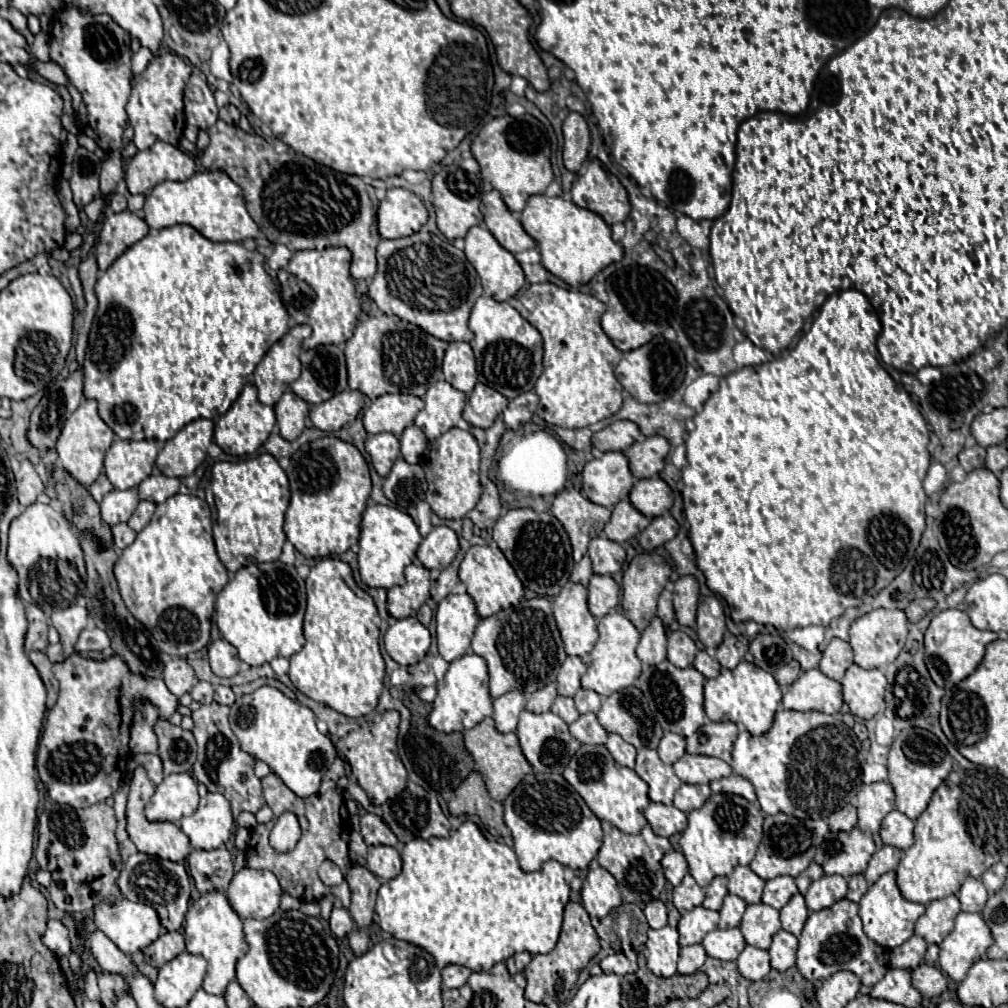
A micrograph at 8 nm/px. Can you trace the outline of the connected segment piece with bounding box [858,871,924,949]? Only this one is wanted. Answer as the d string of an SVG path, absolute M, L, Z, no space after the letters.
M888 871L886 875L882 875L868 891L866 895L860 899L860 919L862 919L862 925L864 925L864 933L880 943L882 947L886 949L894 949L898 945L902 945L906 939L910 939L910 935L914 933L914 925L918 921L918 917L922 915L924 911L924 905L920 903L912 903L912 901L906 901L896 885L896 873L894 871Z

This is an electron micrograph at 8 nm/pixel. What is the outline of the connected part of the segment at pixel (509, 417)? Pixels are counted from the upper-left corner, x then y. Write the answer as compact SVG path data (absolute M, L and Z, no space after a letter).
M526 391L512 399L504 411L504 423L508 429L518 431L524 423L528 423L538 407L538 395L534 391Z

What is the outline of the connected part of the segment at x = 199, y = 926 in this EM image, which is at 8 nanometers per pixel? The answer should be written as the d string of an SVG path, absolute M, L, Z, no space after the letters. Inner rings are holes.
M210 891L200 895L200 899L196 899L188 913L186 913L186 921L184 921L184 937L186 937L186 949L190 953L200 953L206 961L208 961L208 971L204 977L204 991L212 993L212 995L224 995L226 987L230 981L236 979L236 961L244 955L246 951L246 941L244 941L244 931L242 931L242 919L238 917L238 913L230 907L228 899L224 893L220 891Z

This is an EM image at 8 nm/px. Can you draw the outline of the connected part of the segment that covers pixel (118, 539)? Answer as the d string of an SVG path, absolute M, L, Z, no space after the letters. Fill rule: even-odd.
M118 523L112 527L112 535L114 535L114 545L118 549L126 549L134 539L136 539L136 531L132 531L126 523Z

